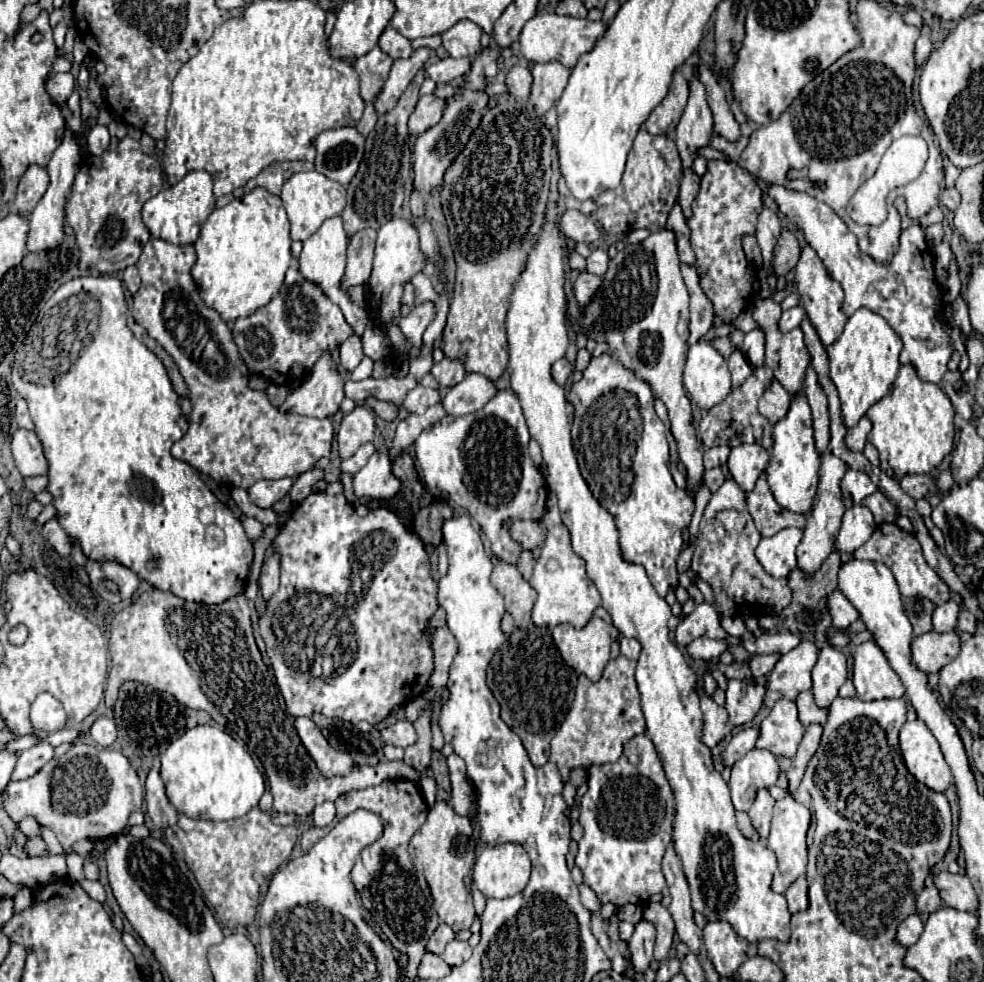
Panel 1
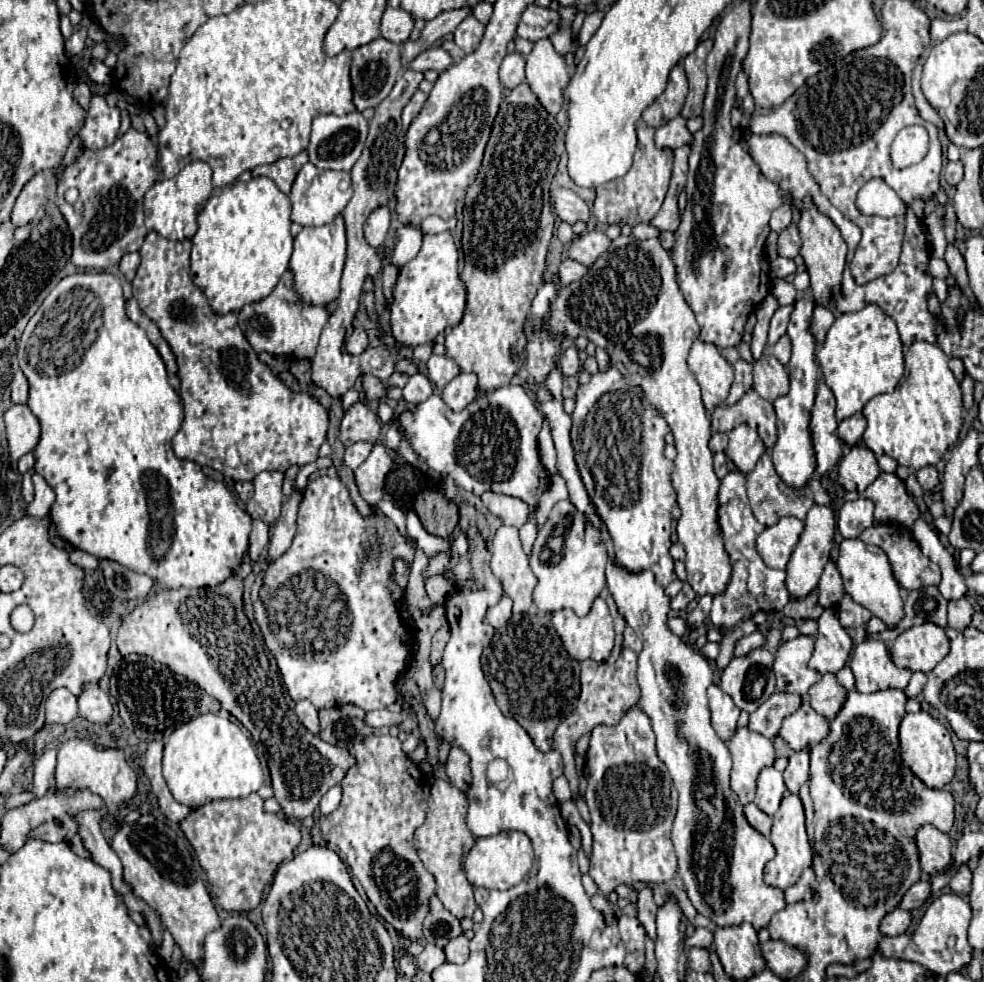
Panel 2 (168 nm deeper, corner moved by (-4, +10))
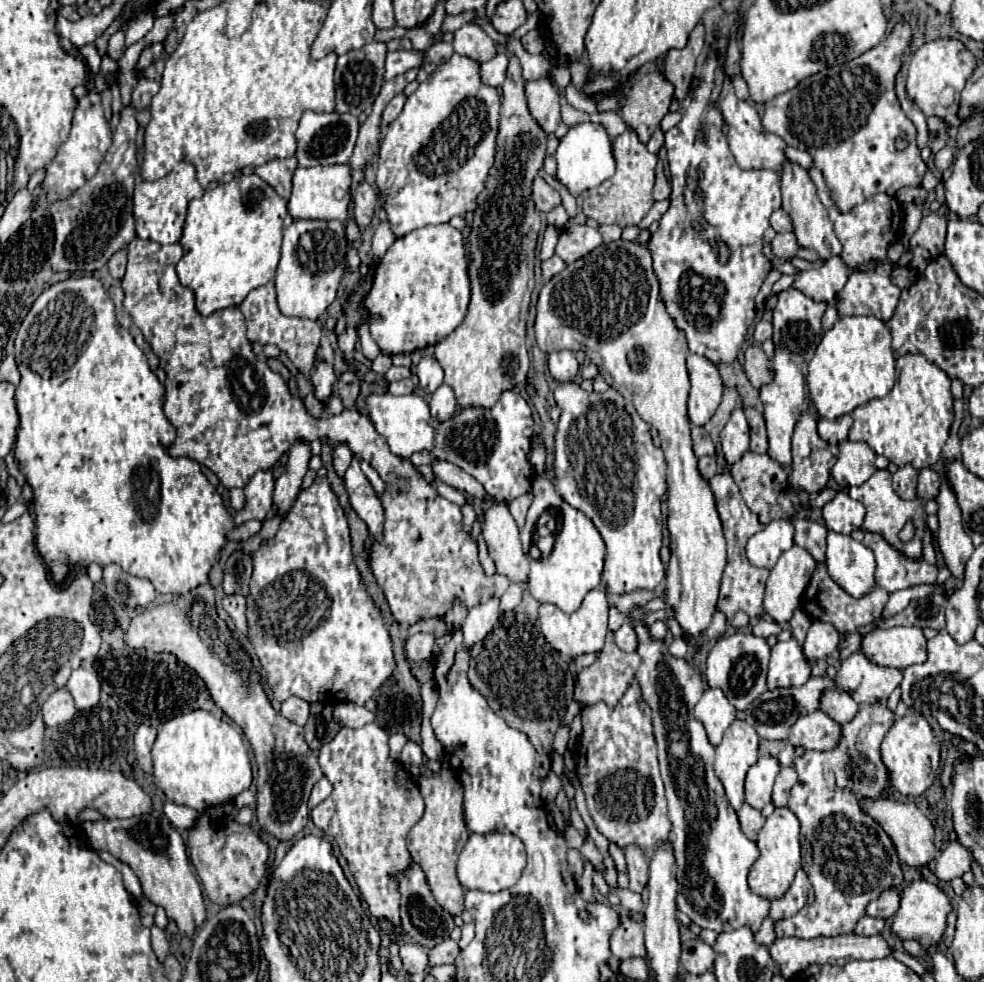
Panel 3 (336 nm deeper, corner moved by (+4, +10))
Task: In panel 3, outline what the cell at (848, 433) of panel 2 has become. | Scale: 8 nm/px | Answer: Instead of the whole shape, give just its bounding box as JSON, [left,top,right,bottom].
[819,414,853,444]

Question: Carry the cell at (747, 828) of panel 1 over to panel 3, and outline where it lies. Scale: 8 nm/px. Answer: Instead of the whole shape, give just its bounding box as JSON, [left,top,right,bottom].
[737,804,765,840]

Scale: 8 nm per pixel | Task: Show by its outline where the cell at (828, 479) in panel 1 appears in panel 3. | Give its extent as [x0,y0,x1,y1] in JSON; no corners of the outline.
[763,544,813,624]

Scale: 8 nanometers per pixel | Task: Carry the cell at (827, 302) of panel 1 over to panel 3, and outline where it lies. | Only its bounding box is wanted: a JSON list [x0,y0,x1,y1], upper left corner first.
[781,162,843,262]

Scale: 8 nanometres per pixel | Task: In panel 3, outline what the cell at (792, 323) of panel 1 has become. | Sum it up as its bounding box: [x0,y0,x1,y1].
[753,320,773,344]

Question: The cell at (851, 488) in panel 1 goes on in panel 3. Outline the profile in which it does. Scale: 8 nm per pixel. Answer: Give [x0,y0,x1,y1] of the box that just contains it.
[831,440,875,490]

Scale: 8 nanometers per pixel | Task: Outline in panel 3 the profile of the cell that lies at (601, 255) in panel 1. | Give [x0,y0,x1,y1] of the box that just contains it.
[555,224,603,264]

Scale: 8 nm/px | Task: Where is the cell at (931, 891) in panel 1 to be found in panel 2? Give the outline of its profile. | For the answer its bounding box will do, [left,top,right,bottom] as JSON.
[899,880,929,912]

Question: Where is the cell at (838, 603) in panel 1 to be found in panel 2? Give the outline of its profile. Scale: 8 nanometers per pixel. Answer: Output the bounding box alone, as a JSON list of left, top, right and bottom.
[819,560,845,608]

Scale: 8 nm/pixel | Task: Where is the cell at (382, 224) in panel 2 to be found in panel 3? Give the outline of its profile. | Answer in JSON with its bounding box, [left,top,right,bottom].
[353,182,377,230]

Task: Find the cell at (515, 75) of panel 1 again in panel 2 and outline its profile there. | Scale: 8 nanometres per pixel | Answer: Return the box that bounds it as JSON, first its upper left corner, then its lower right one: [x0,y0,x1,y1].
[499,52,525,90]

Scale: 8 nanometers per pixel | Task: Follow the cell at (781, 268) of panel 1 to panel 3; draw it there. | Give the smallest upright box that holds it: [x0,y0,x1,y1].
[771,232,799,260]

